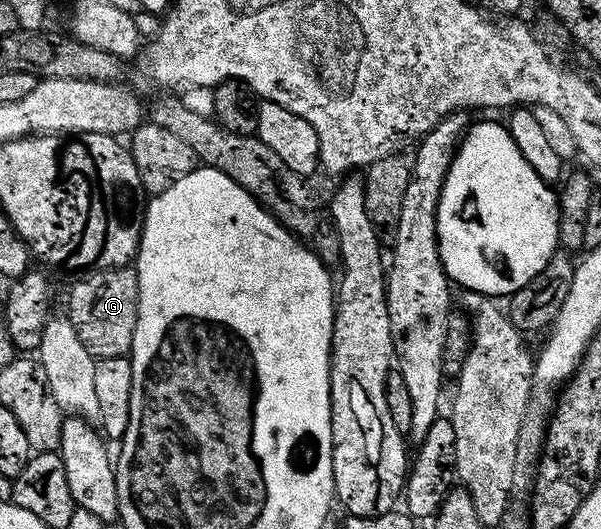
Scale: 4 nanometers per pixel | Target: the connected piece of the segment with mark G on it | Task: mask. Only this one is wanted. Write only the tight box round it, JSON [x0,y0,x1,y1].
[68,267,138,360]

